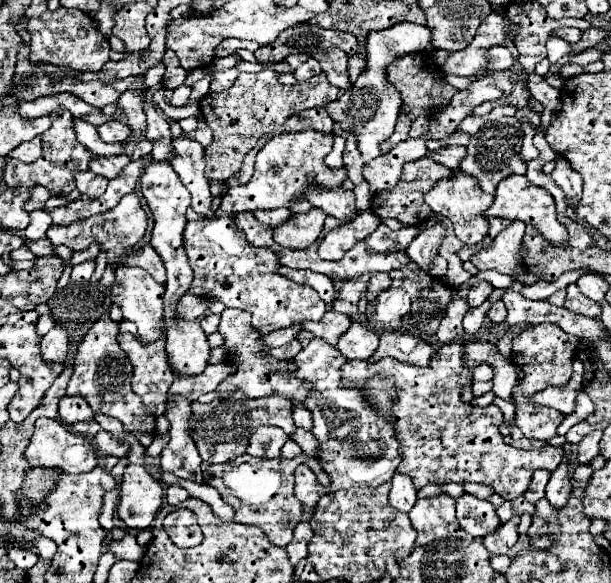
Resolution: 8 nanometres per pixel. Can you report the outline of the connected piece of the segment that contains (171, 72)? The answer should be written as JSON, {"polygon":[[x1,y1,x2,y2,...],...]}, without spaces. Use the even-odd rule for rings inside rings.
{"polygon":[[171,49,165,51,163,63,165,63,165,69,167,69,165,75,163,75,163,85,165,85,167,89,177,89,179,85,183,85,183,81,185,81,185,77,187,77,187,71,183,71,183,67,179,65,177,55,175,55]]}

